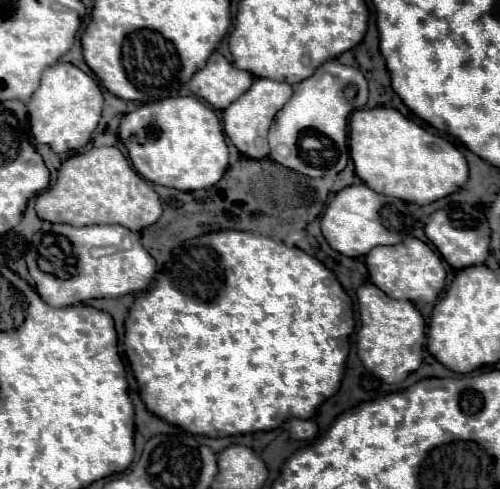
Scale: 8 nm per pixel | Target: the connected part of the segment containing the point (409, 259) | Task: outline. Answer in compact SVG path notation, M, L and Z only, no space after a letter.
M406 238L396 246L376 246L366 254L366 268L370 282L384 294L396 300L410 302L434 302L444 288L446 272L440 256L422 240Z

